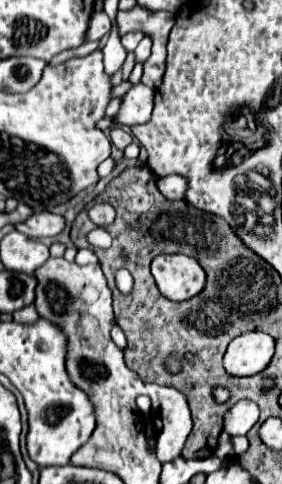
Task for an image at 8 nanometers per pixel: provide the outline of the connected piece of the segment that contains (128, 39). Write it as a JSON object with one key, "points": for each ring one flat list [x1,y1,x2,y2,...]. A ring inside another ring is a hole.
{"points":[[139,31,137,33,125,33,121,37,121,45,125,47,125,51,133,51,141,39,143,39,143,33,139,33]]}

